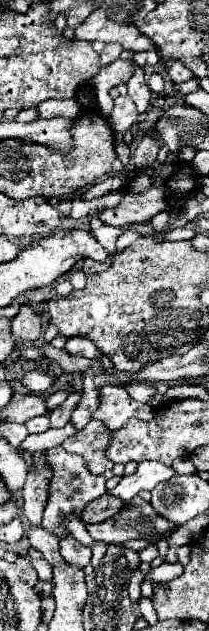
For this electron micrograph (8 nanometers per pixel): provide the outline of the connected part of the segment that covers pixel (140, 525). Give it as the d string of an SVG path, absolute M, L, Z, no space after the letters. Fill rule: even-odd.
M138 495L122 507L114 519L106 523L98 523L98 527L90 527L90 537L104 543L124 543L128 539L148 539L156 541L160 537L168 537L174 533L178 525L164 519L154 511L154 507L140 499Z

